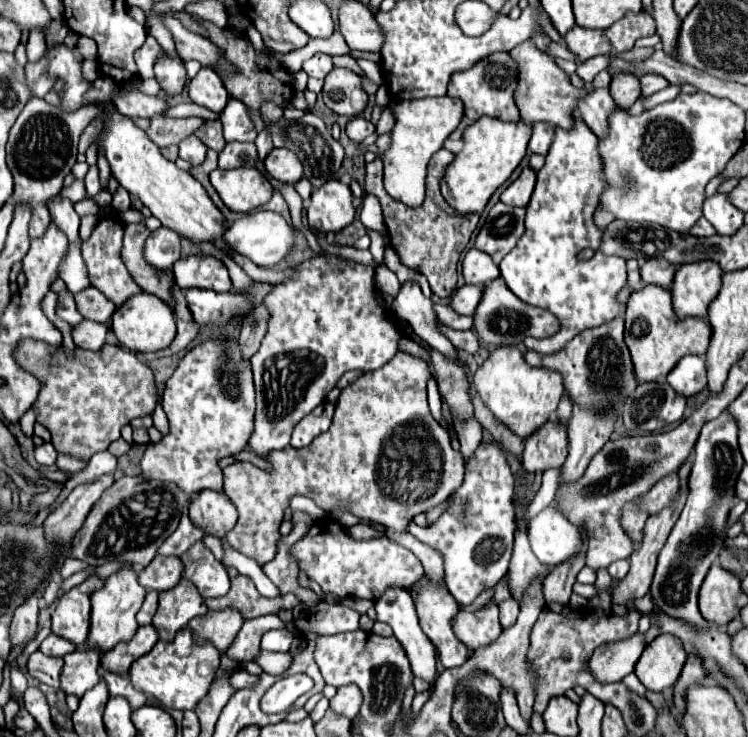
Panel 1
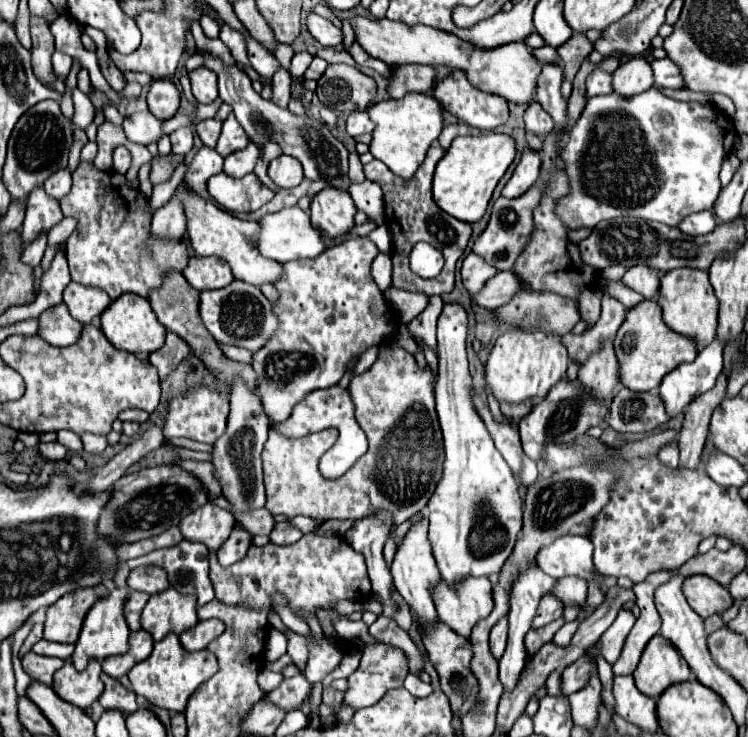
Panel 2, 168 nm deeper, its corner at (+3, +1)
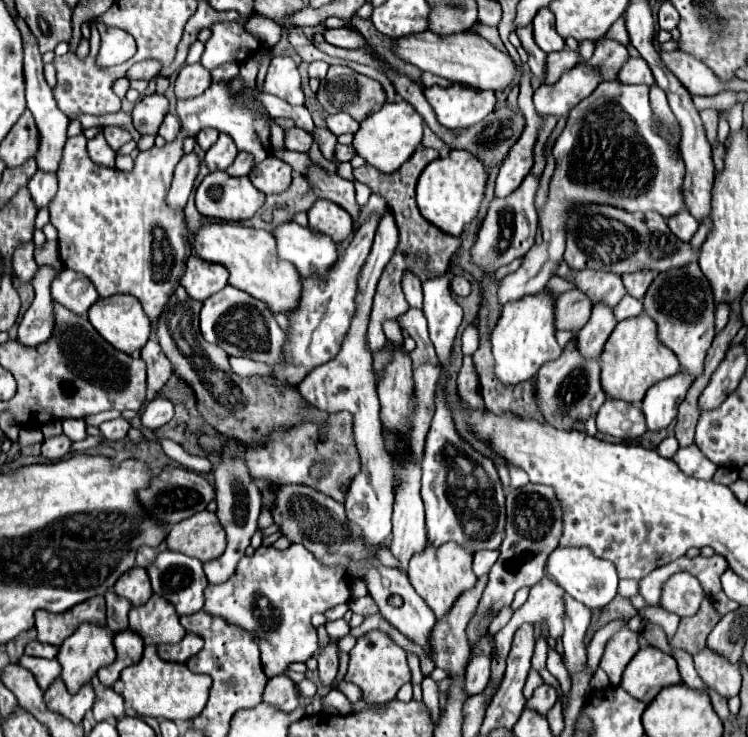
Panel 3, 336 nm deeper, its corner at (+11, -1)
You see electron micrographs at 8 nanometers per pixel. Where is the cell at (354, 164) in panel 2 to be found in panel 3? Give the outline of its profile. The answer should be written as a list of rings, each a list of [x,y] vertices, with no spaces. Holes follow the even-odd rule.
[[[314,128],[314,140],[320,146],[320,152],[324,154],[324,158],[328,158],[330,162],[336,162],[334,156],[334,146],[336,146],[336,136],[328,130],[328,128]]]

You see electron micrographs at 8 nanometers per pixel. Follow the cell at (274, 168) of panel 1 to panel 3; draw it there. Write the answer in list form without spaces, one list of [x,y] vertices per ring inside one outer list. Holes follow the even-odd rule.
[[[268,156],[264,162],[256,164],[252,172],[248,174],[252,184],[264,192],[264,194],[280,194],[284,192],[292,182],[292,168],[284,160],[278,160],[276,156]]]

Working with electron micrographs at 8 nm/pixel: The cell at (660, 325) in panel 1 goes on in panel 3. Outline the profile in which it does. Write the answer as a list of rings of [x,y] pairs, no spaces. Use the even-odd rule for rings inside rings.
[[[646,314],[618,322],[618,326],[614,328],[604,346],[600,364],[602,364],[602,390],[606,392],[606,396],[632,404],[640,402],[650,386],[680,372],[678,358],[672,354],[672,350],[658,342],[656,322]]]

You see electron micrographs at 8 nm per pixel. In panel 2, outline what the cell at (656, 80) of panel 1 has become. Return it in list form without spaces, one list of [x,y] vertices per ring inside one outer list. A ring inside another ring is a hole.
[[[668,58],[654,60],[650,66],[654,72],[654,84],[658,84],[662,88],[680,88],[680,84],[684,84],[680,80],[680,72],[672,64],[672,60],[668,60]]]

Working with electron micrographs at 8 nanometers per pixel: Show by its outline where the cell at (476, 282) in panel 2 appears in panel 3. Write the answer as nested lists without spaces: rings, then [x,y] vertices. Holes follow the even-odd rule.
[[[454,276],[452,282],[450,282],[450,290],[456,294],[456,296],[468,296],[470,294],[470,282],[462,276]]]

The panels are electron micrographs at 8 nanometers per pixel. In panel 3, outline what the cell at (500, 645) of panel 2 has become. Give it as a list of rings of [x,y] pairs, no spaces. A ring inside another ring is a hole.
[[[474,656],[466,666],[466,682],[464,692],[468,696],[480,694],[488,686],[488,662],[490,656]]]

